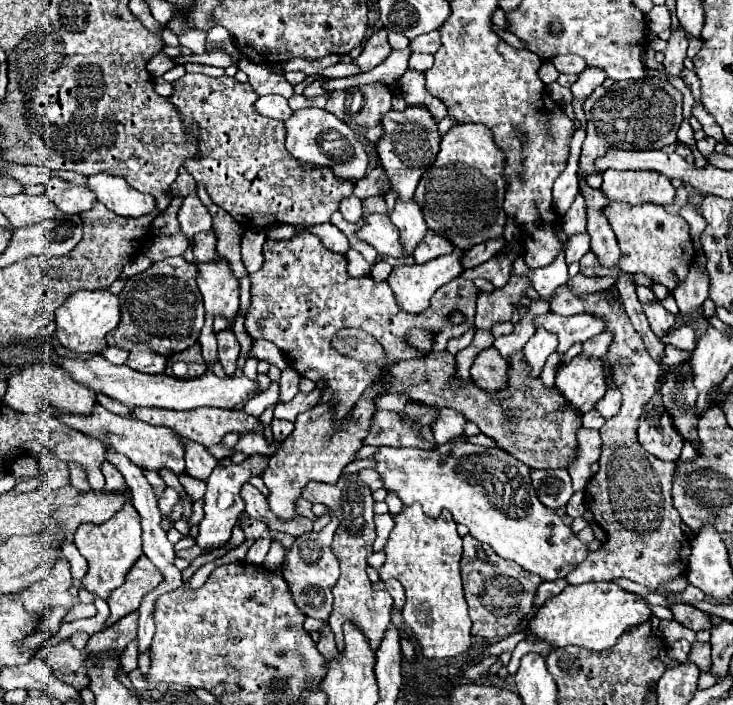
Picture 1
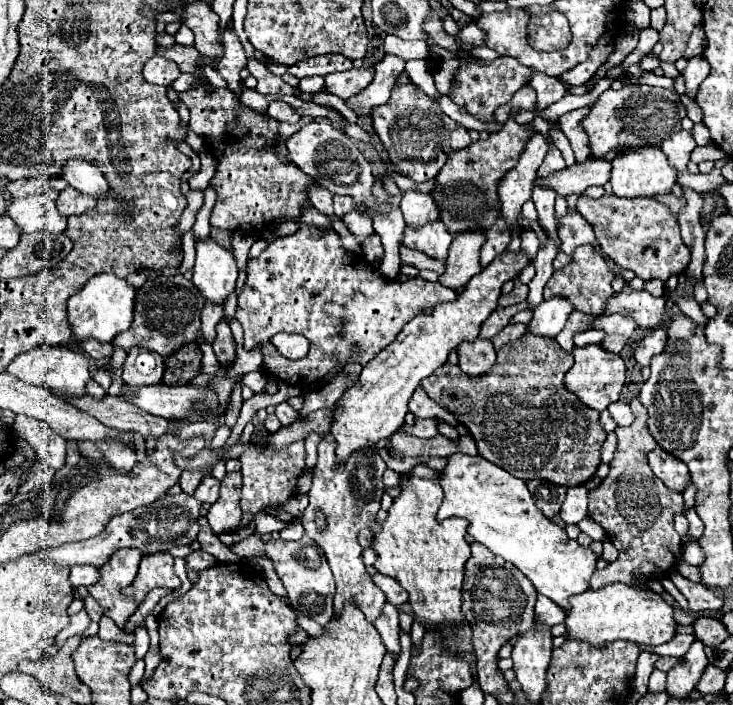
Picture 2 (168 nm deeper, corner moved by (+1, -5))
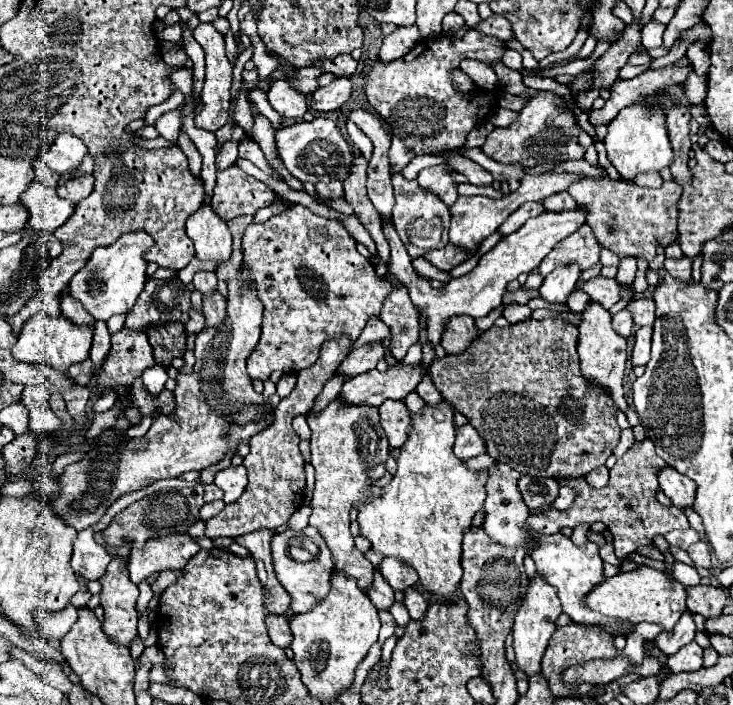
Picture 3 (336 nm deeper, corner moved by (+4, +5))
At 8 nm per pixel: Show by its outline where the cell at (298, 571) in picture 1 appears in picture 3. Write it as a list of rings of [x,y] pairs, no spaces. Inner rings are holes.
[[[306,527],[302,531],[290,529],[286,533],[276,533],[272,537],[272,559],[274,559],[274,571],[278,581],[292,597],[290,609],[294,613],[304,613],[306,609],[312,609],[312,605],[316,605],[322,597],[328,595],[328,589],[330,589],[328,579],[334,571],[334,563],[332,563],[332,555],[328,553],[326,541],[320,537],[320,531],[316,527]],[[294,551],[300,551],[304,555],[310,555],[310,553],[318,553],[318,555],[312,555],[306,561],[296,561]]]

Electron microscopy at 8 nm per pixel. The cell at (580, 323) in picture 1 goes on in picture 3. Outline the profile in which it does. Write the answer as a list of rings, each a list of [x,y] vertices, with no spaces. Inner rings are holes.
[[[642,297],[642,299],[634,299],[630,305],[628,305],[628,309],[632,311],[632,315],[634,315],[634,323],[638,325],[638,327],[642,327],[642,325],[654,325],[654,309],[656,309],[656,305],[654,305],[654,299],[650,299],[650,297]]]

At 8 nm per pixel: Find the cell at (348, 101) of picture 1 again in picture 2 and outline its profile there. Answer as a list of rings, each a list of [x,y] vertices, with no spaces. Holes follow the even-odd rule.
[[[385,55],[385,59],[377,63],[375,77],[373,77],[371,85],[367,89],[359,91],[359,95],[353,95],[351,99],[345,99],[345,105],[351,111],[355,111],[357,117],[369,115],[375,107],[387,103],[387,99],[391,97],[395,79],[403,69],[405,69],[403,59],[399,59],[395,55]]]

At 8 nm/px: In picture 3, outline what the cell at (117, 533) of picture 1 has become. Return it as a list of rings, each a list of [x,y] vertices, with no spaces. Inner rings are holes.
[[[114,557],[114,561],[108,565],[102,583],[102,607],[106,611],[102,631],[110,637],[110,641],[120,643],[124,647],[130,647],[132,641],[138,637],[136,631],[136,597],[138,587],[130,581],[128,569],[124,565],[126,561],[120,557]]]

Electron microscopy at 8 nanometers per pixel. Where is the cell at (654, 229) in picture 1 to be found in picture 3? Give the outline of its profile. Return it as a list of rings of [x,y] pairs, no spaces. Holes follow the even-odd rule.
[[[610,177],[602,179],[580,179],[566,189],[574,201],[586,209],[588,225],[594,229],[598,243],[606,249],[612,249],[618,257],[644,257],[652,259],[656,247],[668,247],[678,239],[676,219],[678,219],[678,201],[682,187],[676,181],[666,181],[660,189],[638,187],[628,181],[614,181]]]

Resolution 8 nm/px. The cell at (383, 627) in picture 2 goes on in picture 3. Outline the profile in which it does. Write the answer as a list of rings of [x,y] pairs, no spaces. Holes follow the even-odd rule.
[[[378,567],[374,569],[374,581],[368,587],[368,597],[376,605],[376,609],[390,609],[390,605],[394,603],[394,591],[388,585],[388,581],[384,581],[384,577],[380,577]]]

